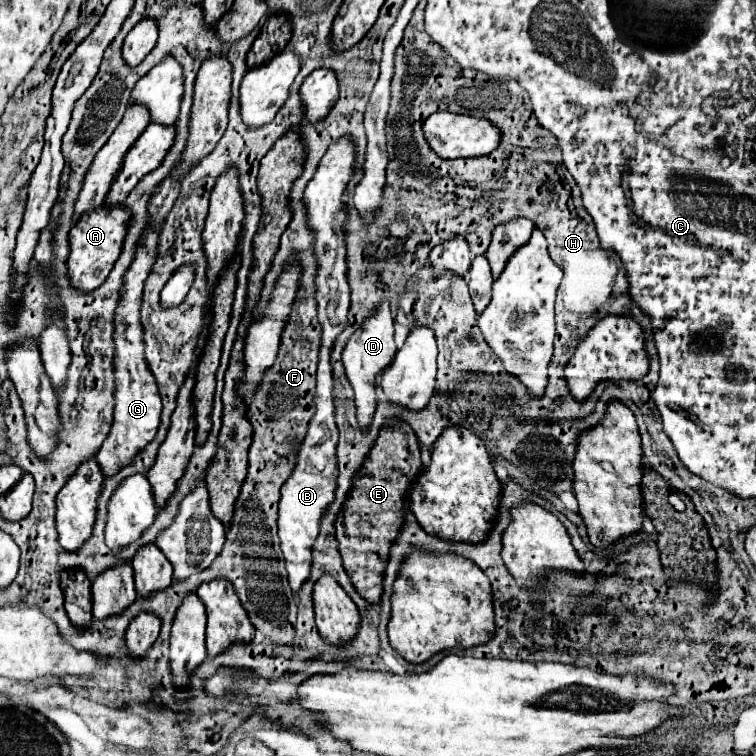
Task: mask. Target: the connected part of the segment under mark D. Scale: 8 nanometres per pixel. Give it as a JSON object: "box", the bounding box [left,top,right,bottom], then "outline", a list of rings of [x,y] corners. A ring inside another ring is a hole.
{"box":[342,302,396,432],"outline":[[[382,302],[378,312],[370,318],[366,318],[366,322],[362,324],[362,328],[358,328],[350,342],[346,344],[344,352],[342,352],[342,362],[346,368],[346,376],[354,388],[354,402],[356,402],[356,420],[362,432],[368,432],[370,424],[372,424],[372,416],[376,412],[378,406],[378,398],[376,398],[376,378],[382,374],[382,370],[386,366],[392,364],[392,358],[396,354],[396,344],[394,344],[394,322],[392,322],[392,314],[390,314],[390,306],[388,302]]]}

